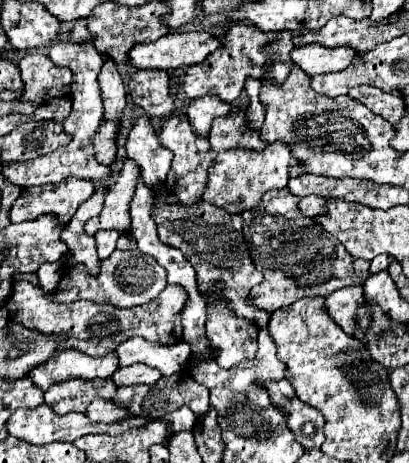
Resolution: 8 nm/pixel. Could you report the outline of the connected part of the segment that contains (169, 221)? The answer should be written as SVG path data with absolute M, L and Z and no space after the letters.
M157 198L157 202L153 204L153 220L157 222L161 242L171 248L179 248L185 254L187 262L195 268L201 294L211 294L215 284L221 282L223 288L219 292L219 298L227 302L227 308L233 310L237 316L243 316L251 322L257 322L257 326L267 328L269 316L263 310L253 310L253 306L247 304L249 290L255 284L263 282L263 274L255 268L249 256L241 232L239 214L229 214L205 200L199 200L197 208L187 208L183 204L165 204L163 198Z

